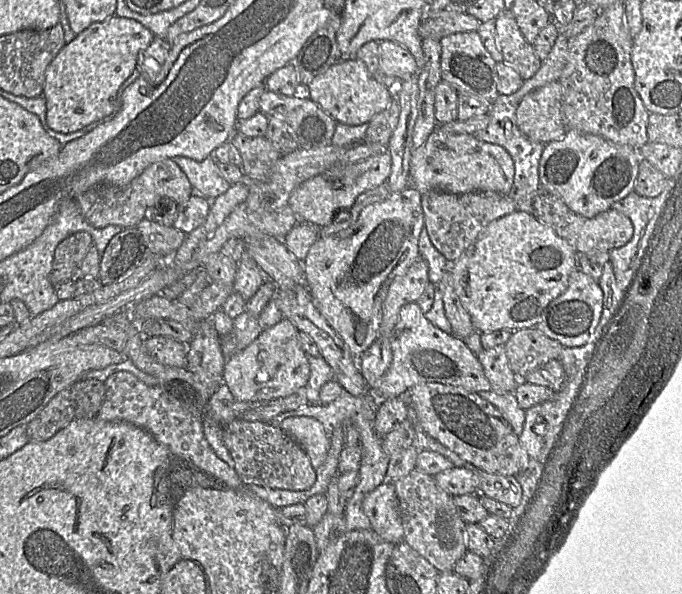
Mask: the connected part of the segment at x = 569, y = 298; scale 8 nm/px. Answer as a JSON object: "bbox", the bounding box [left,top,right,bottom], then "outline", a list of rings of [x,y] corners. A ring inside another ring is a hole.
{"bbox":[536,268,603,347],"outline":[[[576,268],[570,275],[566,290],[548,305],[536,328],[563,347],[581,347],[593,335],[602,311],[603,293],[598,282]]]}

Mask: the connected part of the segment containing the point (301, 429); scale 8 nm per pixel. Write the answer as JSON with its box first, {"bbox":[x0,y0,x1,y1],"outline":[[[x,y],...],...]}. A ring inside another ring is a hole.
{"bbox":[279,416,331,471],"outline":[[[297,416],[284,419],[279,427],[303,448],[315,471],[324,464],[331,442],[321,422]]]}

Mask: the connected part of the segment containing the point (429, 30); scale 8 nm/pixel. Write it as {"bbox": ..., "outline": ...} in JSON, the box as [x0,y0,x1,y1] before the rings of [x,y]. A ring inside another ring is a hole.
{"bbox":[418,11,481,40],"outline":[[[455,11],[426,12],[420,21],[418,33],[422,40],[441,38],[453,33],[477,31],[481,21],[476,17]]]}

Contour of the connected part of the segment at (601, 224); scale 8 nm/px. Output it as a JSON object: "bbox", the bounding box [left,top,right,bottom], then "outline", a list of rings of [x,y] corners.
{"bbox":[532,190,633,254],"outline":[[[547,190],[539,192],[534,197],[532,214],[567,240],[577,254],[608,252],[624,246],[633,236],[633,225],[630,219],[619,211],[608,209],[595,217],[586,218],[574,213],[559,197]]]}

